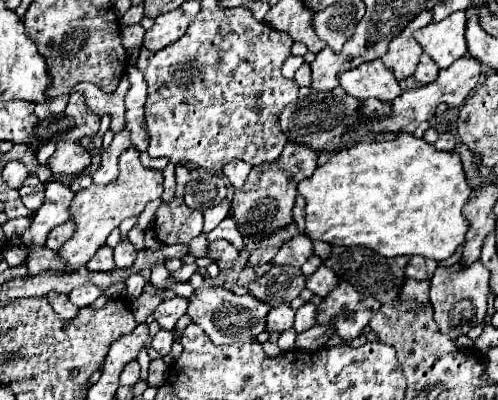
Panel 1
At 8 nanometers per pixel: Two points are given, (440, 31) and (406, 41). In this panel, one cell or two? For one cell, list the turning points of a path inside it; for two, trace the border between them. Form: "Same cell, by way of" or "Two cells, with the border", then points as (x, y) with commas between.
Two cells, with the border (423, 53), (422, 47), (414, 38), (413, 33), (416, 30), (419, 30), (420, 28), (427, 26), (431, 21), (433, 21)

